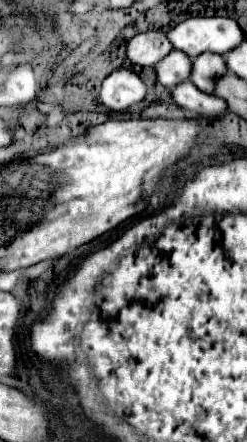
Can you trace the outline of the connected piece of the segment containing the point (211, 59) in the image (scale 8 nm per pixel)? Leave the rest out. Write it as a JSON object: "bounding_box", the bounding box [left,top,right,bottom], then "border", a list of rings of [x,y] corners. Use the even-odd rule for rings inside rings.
{"bounding_box":[189,53,227,93],"border":[[[203,53],[199,57],[193,59],[193,69],[191,69],[191,77],[189,81],[203,93],[211,93],[213,81],[219,75],[225,75],[227,67],[223,63],[221,55],[215,53]]]}

